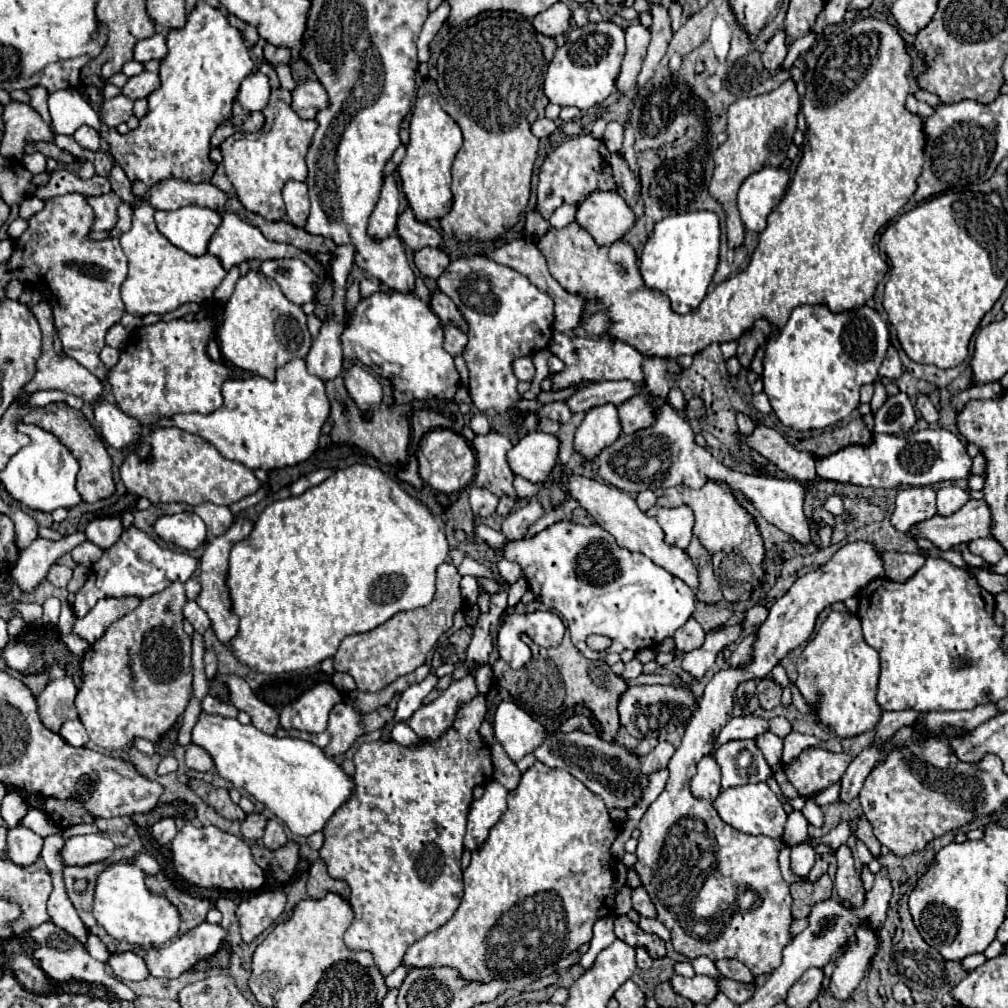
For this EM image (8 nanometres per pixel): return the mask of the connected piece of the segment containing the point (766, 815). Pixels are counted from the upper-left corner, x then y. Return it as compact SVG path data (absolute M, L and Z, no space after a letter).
M746 784L742 788L728 788L726 792L720 792L720 796L714 800L714 808L718 810L720 818L736 830L744 834L764 834L770 838L782 838L784 824L788 818L780 798L766 784Z

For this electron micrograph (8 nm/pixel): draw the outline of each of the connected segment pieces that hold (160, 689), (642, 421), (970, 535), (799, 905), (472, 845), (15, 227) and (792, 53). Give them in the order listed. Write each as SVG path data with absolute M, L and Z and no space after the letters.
M174 582L112 622L104 636L86 650L76 710L94 744L120 750L132 744L134 736L158 742L184 712L192 694L192 642L182 630L184 604L184 584Z
M648 392L636 394L618 406L618 420L622 434L634 434L636 430L648 428L654 422L654 406L648 404Z
M968 500L952 516L938 516L936 514L934 518L926 520L926 524L918 524L916 534L928 538L940 550L948 550L948 548L952 548L956 544L968 544L968 542L972 542L976 538L994 538L990 528L992 528L992 514L990 514L990 508L988 508L986 500Z
M824 874L818 882L794 882L790 884L790 892L794 898L792 916L794 918L806 918L814 904L828 900L832 892L832 880L828 874Z
M490 782L486 786L484 796L472 800L468 814L468 830L464 836L464 846L470 852L478 850L484 844L490 828L506 812L506 796L508 796L506 788L502 788L498 782Z
M16 218L16 220L8 226L8 234L10 234L12 240L18 240L26 228L28 228L28 220L24 220L24 218Z
M810 32L808 36L801 37L792 42L789 46L788 53L781 69L784 69L784 71L789 71L799 56L813 46L817 38L818 34L816 32Z

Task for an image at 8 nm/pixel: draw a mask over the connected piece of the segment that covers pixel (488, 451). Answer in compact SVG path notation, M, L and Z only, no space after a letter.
M492 430L486 436L476 436L472 446L476 450L478 462L474 476L476 486L490 490L498 498L510 496L512 500L518 502L520 496L512 486L514 474L506 462L506 452L512 448L512 442L506 436Z

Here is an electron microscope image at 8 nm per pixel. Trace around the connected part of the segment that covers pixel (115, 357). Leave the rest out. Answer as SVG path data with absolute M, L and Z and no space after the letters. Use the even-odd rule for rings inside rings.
M104 346L102 352L100 352L100 358L102 358L102 362L104 362L106 368L112 368L120 360L120 350L112 348L112 346Z

